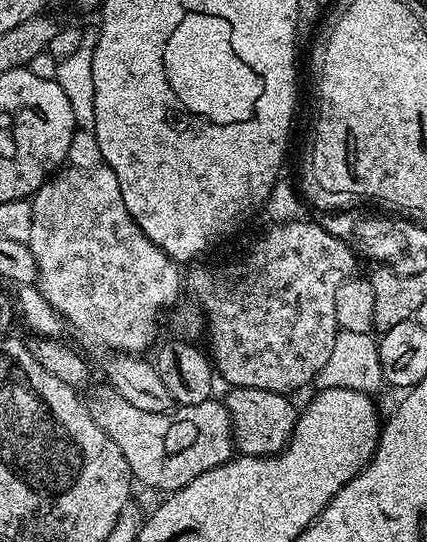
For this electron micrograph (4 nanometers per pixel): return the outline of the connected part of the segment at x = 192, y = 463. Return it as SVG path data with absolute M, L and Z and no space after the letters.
M93 386L85 394L89 416L93 416L97 428L121 448L121 456L125 456L125 464L129 464L136 483L144 482L162 492L180 490L189 480L201 476L201 472L217 468L233 457L231 417L222 401L176 405L166 412L141 412L141 408L133 408L129 400L121 400L113 387Z

